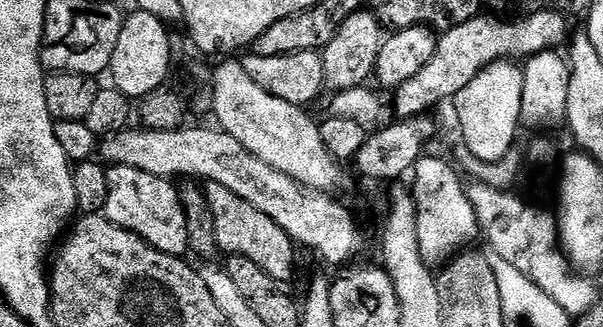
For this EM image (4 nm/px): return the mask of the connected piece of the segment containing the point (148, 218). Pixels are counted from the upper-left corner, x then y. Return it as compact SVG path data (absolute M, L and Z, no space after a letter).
M114 165L108 169L108 198L103 216L118 227L142 238L153 249L172 257L189 252L188 216L180 202L180 189L167 177L155 177L134 167Z

